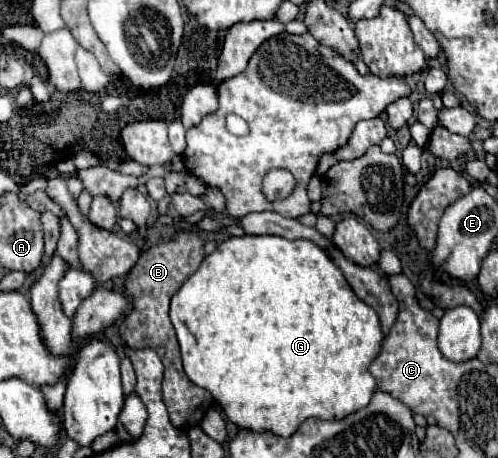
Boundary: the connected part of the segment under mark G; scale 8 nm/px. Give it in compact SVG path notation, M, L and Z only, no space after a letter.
M242 236L228 238L218 248L204 258L200 268L180 286L180 290L172 296L170 302L170 320L176 328L176 336L182 350L182 362L186 376L200 388L208 390L216 402L220 402L224 414L238 428L252 432L274 432L282 438L290 438L304 420L320 418L320 420L338 420L346 418L352 412L364 408L372 394L376 392L376 380L368 372L368 366L378 356L382 346L382 328L378 324L378 314L366 306L346 282L342 270L328 258L328 254L308 240L286 240L282 236Z

